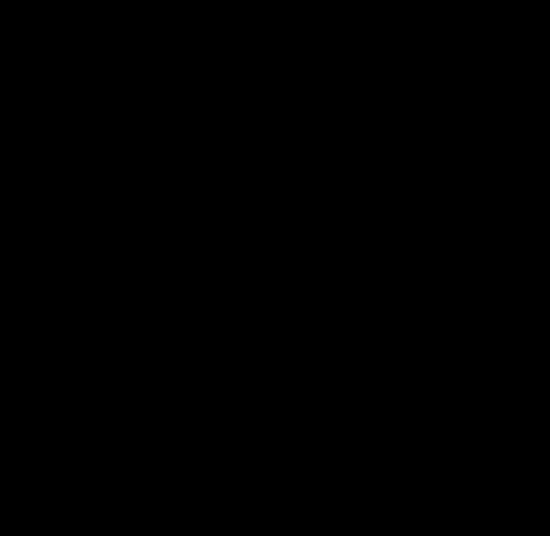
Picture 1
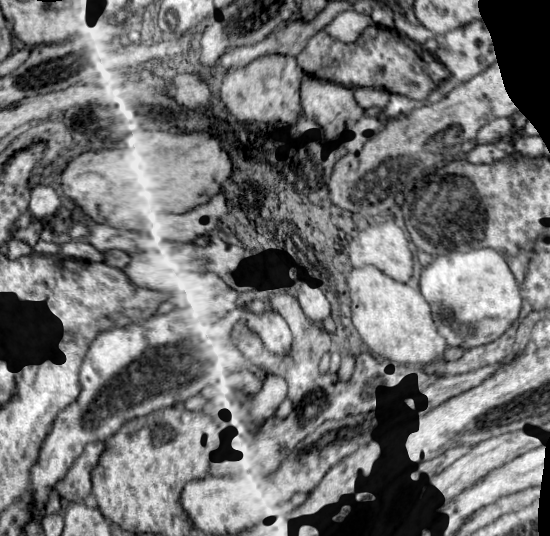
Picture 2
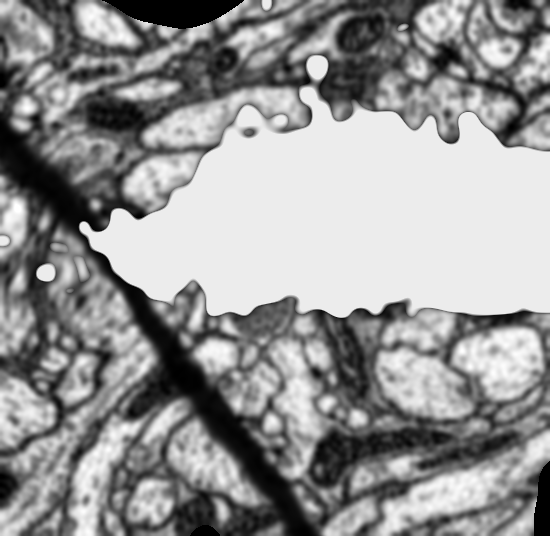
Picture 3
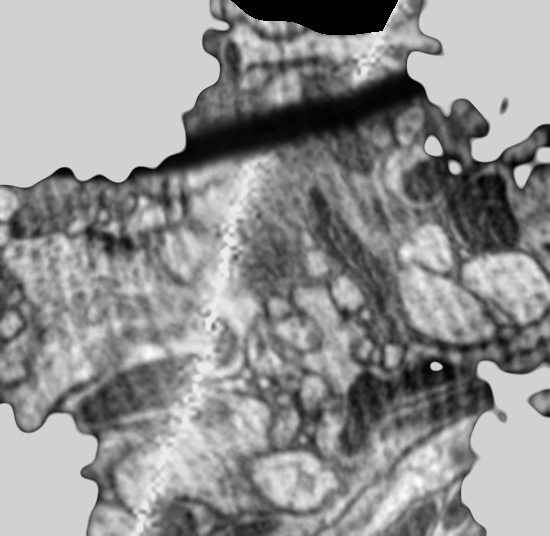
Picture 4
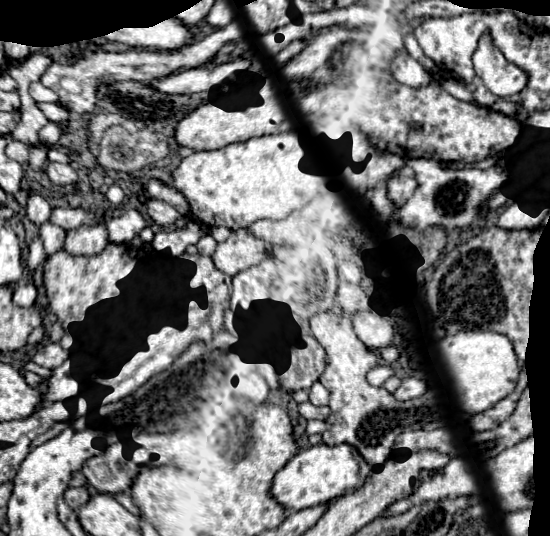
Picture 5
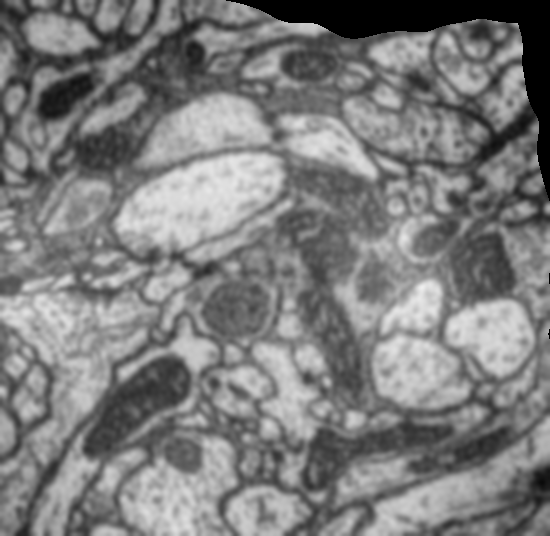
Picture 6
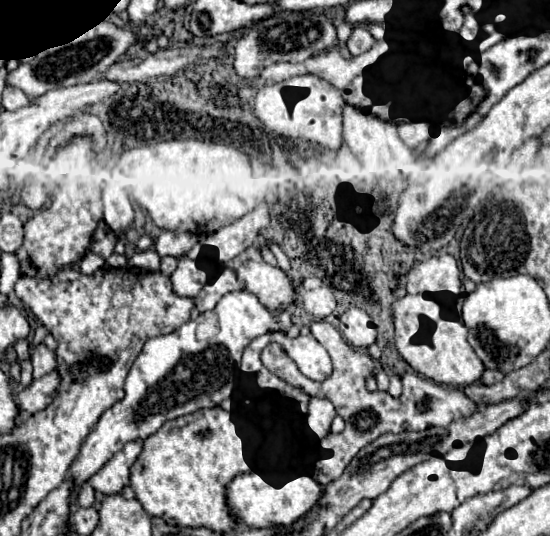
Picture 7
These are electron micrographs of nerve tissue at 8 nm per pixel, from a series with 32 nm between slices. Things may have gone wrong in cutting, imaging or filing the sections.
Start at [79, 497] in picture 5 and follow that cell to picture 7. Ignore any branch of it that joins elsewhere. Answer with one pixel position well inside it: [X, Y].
[84, 520]

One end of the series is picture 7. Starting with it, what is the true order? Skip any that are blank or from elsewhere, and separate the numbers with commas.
7, 2, 4, 6, 3, 5

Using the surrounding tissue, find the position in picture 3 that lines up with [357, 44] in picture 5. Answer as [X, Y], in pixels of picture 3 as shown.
[366, 18]

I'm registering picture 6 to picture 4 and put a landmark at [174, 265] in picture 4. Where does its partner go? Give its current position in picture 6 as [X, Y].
[150, 296]

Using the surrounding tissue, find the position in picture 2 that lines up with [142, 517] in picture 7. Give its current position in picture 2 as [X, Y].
[102, 523]

